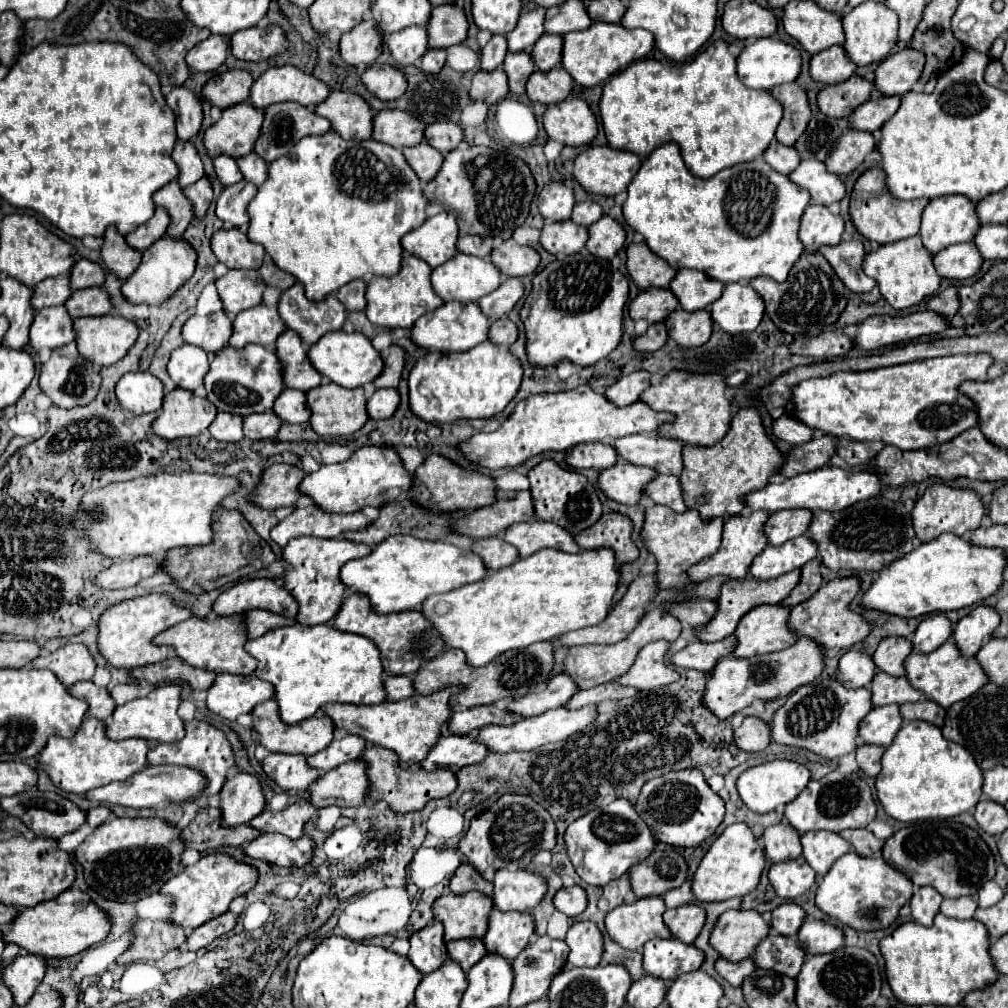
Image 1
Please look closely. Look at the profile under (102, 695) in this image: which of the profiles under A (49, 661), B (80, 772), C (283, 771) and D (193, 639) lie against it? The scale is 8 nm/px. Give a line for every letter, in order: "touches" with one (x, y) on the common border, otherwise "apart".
A: touches (79, 681)
B: touches (96, 717)
C: apart
D: apart

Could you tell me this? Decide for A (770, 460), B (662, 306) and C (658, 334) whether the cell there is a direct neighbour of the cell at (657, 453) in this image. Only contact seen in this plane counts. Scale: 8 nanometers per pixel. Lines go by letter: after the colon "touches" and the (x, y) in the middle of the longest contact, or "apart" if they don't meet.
A: touches (682, 460)
B: apart
C: apart

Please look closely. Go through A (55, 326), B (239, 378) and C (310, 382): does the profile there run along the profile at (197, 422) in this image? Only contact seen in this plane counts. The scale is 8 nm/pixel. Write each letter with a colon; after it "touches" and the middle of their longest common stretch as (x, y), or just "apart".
A: apart
B: touches (212, 403)
C: apart

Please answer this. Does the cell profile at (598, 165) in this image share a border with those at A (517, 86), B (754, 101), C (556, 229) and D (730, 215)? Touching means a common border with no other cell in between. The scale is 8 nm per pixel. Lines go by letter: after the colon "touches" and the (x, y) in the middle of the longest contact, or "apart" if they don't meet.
A: apart
B: touches (625, 150)
C: apart
D: touches (634, 175)

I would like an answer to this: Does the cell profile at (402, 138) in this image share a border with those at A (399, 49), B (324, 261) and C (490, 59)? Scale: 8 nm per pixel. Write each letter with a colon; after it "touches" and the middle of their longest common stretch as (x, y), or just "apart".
A: apart
B: touches (386, 143)
C: apart

